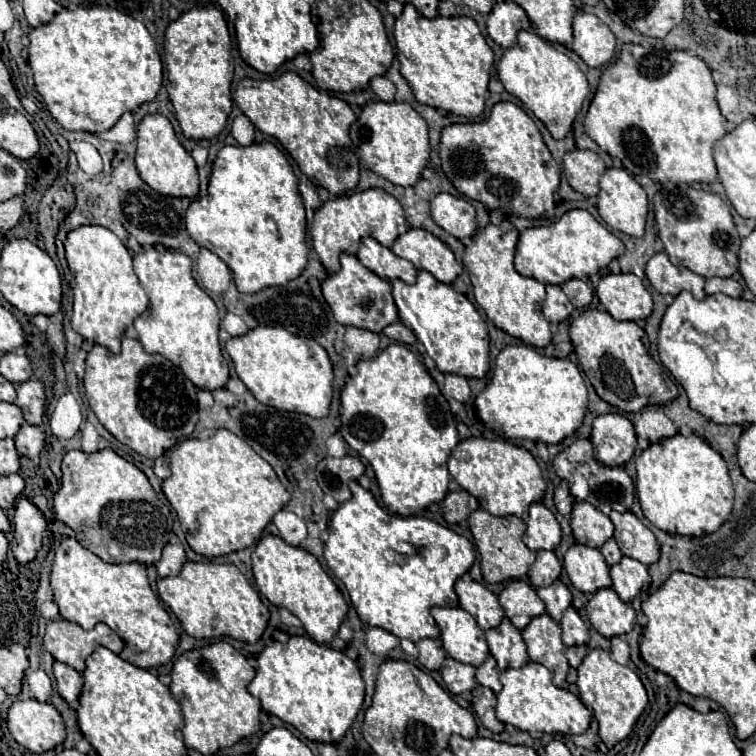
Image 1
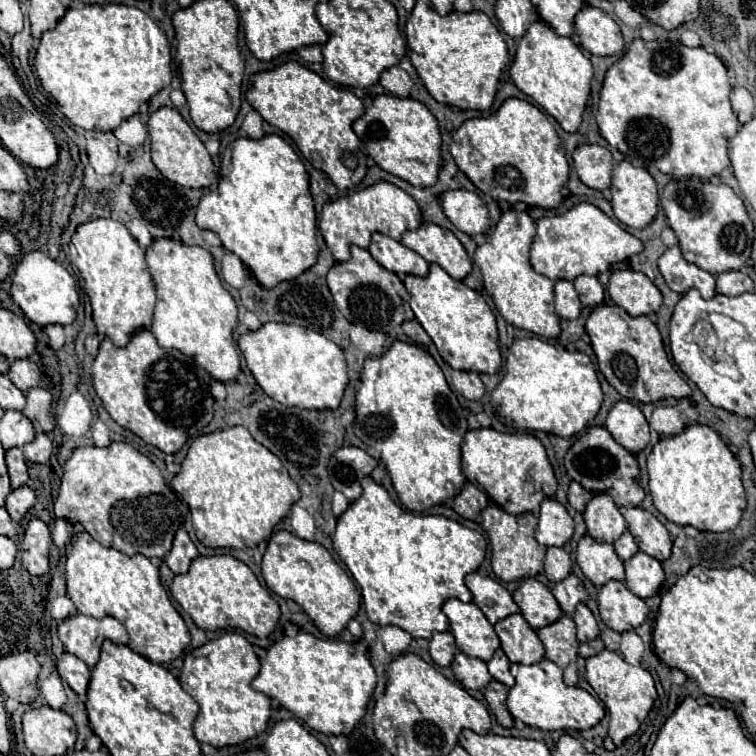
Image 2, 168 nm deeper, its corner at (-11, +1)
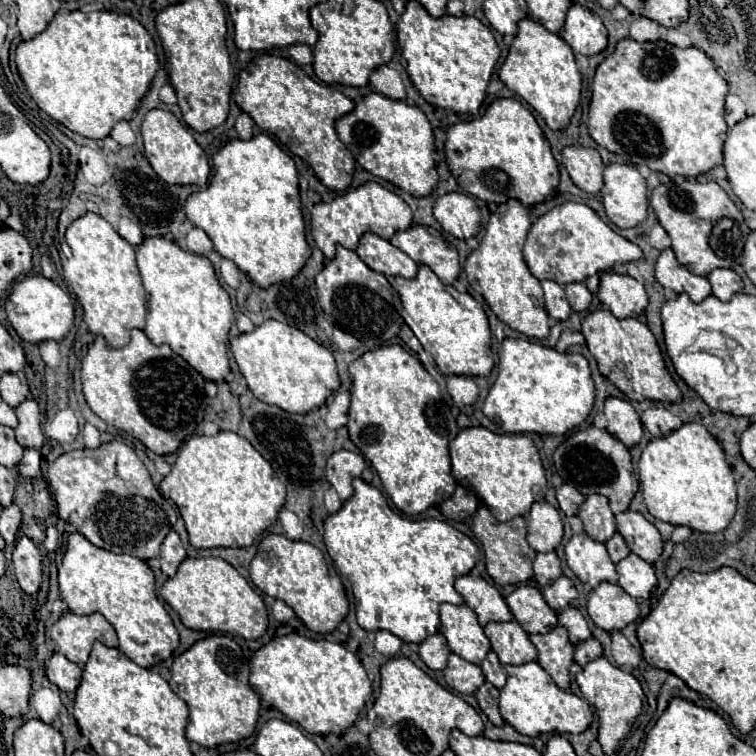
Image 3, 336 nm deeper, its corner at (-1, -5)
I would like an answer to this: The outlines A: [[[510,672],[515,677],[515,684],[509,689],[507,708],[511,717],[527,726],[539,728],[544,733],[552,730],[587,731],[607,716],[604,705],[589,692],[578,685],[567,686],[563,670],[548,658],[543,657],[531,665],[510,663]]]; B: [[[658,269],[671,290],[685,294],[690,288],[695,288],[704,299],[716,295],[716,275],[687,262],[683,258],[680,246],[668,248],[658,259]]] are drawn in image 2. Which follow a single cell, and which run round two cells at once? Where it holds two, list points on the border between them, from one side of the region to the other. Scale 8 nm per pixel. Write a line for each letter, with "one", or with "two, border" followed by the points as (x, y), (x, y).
A: one
B: one

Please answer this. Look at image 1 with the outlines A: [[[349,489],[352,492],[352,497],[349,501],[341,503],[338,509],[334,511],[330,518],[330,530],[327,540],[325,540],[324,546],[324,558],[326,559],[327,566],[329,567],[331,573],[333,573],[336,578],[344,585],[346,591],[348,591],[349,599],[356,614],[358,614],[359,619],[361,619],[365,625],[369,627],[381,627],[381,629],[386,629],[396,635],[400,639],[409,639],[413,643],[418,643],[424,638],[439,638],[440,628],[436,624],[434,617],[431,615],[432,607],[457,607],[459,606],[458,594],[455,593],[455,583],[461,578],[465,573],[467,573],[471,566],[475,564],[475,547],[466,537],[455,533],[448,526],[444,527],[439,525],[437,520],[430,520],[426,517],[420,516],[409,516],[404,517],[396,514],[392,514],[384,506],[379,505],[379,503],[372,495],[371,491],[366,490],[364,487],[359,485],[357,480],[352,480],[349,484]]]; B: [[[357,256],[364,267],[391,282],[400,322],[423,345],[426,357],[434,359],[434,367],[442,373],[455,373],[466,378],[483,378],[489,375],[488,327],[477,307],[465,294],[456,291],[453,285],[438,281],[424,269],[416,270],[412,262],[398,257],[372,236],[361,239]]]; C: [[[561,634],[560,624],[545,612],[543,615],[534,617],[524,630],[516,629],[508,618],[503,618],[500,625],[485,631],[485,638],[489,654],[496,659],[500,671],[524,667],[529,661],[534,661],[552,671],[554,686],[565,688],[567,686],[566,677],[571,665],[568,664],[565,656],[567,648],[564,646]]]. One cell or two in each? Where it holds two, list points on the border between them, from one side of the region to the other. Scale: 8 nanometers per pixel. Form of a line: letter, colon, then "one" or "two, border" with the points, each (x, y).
A: one
B: two, border (417, 270), (415, 280), (411, 284), (400, 278), (390, 281)
C: two, border (521, 630), (520, 634), (531, 660)

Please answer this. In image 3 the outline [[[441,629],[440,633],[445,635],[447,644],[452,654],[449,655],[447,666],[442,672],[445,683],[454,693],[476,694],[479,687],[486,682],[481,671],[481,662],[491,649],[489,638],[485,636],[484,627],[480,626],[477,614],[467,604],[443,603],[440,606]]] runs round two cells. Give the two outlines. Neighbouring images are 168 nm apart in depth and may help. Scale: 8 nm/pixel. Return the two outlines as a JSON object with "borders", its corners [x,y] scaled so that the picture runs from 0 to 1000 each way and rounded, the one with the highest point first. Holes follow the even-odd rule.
{"borders":[[[[586,798],[582,802],[582,819],[582,837],[589,840],[597,862],[626,878],[636,880],[651,858],[631,812],[614,798]]],[[[601,864],[594,866],[585,892],[593,909],[608,919],[630,918],[634,909],[643,902],[635,880],[626,878]]]]}

